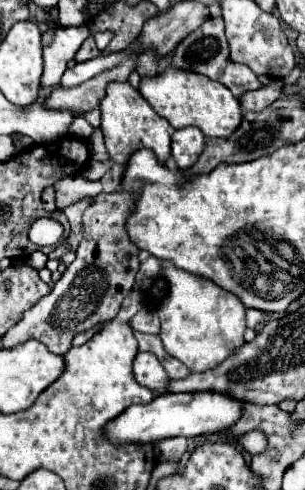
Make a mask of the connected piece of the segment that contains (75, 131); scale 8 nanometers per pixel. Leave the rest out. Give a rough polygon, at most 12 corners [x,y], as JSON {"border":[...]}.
{"border":[[82,116],[76,117],[68,135],[88,140],[92,126]]}

